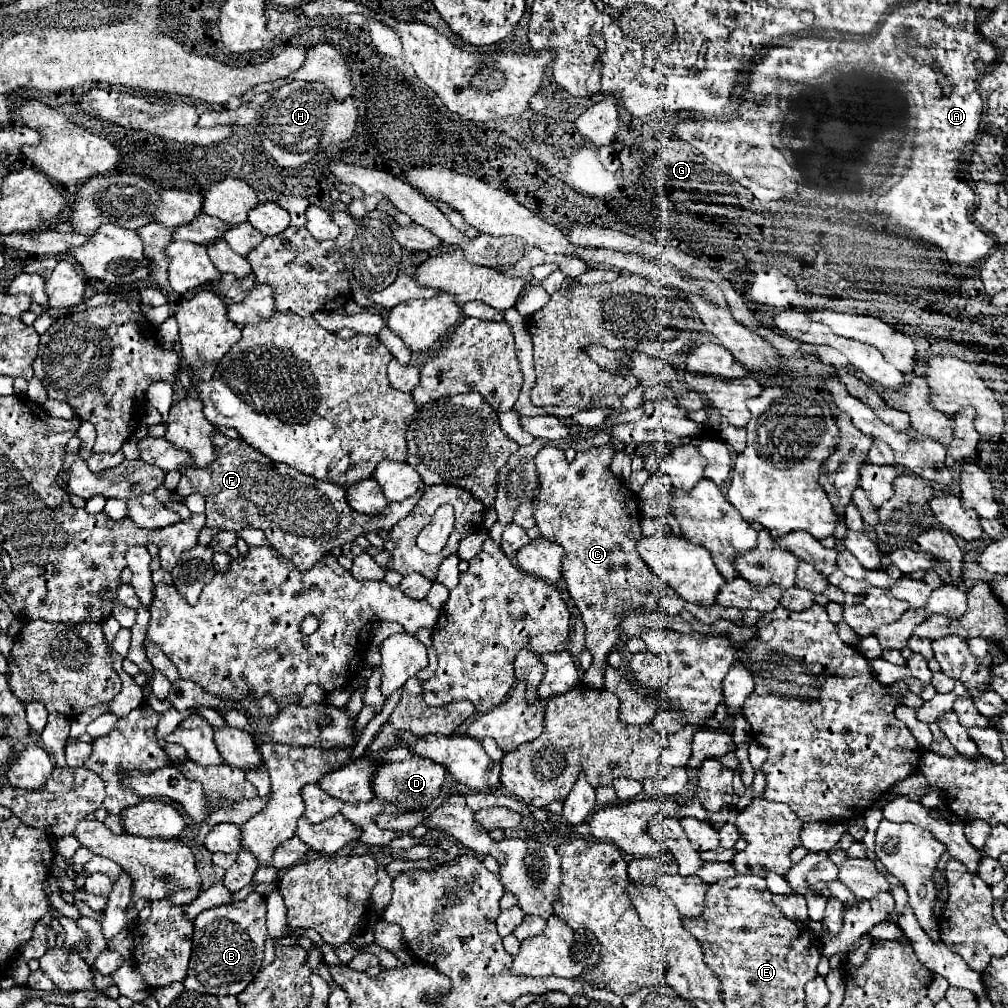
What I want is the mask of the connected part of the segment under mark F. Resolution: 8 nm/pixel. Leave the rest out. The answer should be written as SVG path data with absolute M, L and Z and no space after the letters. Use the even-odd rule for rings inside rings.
M221 431L211 437L217 459L205 469L185 469L179 481L177 493L187 497L199 493L207 501L205 517L207 527L221 531L241 531L245 527L261 529L269 539L269 545L289 559L299 571L309 571L331 549L355 541L359 535L385 529L389 531L397 521L407 517L423 495L425 487L401 501L389 503L385 513L373 517L357 513L345 499L345 489L327 481L309 477L297 469L285 465L285 475L279 475L279 463L269 461L261 451L253 449L243 439L229 439Z

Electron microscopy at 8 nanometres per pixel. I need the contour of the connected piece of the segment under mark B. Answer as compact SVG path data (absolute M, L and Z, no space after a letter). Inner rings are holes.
M255 891L249 893L243 901L201 911L195 917L193 953L189 959L183 987L189 991L209 993L217 997L243 993L249 981L253 981L253 977L257 975L257 971L261 971L268 937L265 901ZM233 925L239 925L241 929L233 929Z

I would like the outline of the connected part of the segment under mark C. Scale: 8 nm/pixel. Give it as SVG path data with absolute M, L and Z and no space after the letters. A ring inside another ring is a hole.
M609 445L591 447L587 451L577 451L571 463L565 461L565 453L555 447L543 447L537 457L537 475L539 475L539 491L533 501L533 517L543 537L559 543L565 549L561 575L567 585L567 593L573 605L579 609L583 625L585 625L585 641L587 649L593 655L593 665L585 671L583 683L601 689L603 687L603 671L609 653L619 643L619 623L623 621L627 611L653 611L657 609L661 581L651 573L651 569L641 561L637 553L637 541L641 539L641 511L637 507L637 495L611 473L609 463L615 451Z

